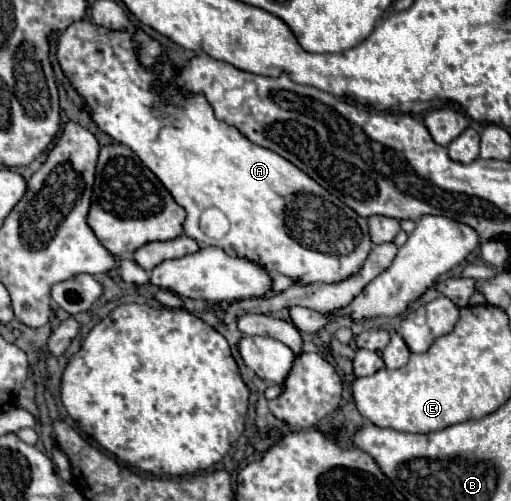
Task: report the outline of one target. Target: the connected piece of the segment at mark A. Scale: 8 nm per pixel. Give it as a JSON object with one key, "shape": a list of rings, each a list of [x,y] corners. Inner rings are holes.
{"shape":[[[79,20],[79,22],[71,24],[65,32],[59,34],[57,60],[59,60],[59,64],[61,64],[63,72],[65,72],[65,76],[71,80],[73,88],[85,98],[85,102],[87,102],[87,106],[89,106],[89,110],[91,110],[93,122],[95,122],[103,132],[107,132],[113,140],[117,140],[117,142],[129,146],[129,148],[141,158],[141,162],[145,162],[145,166],[161,180],[161,184],[169,190],[169,194],[173,196],[173,200],[187,212],[187,218],[185,218],[185,222],[183,222],[183,230],[185,230],[187,236],[191,236],[193,240],[203,242],[203,244],[207,244],[207,246],[219,246],[219,248],[225,250],[225,254],[229,254],[229,256],[235,254],[235,256],[239,256],[239,258],[253,260],[253,262],[257,262],[259,266],[263,266],[269,274],[275,274],[275,272],[277,272],[277,274],[289,276],[289,278],[293,278],[295,284],[299,284],[299,286],[307,286],[309,282],[343,282],[345,278],[353,278],[353,274],[357,274],[357,270],[361,270],[365,258],[369,256],[369,250],[373,248],[373,242],[371,242],[371,238],[369,238],[367,220],[361,218],[357,212],[353,212],[349,206],[345,206],[339,198],[335,198],[333,194],[329,194],[323,186],[319,186],[319,184],[317,184],[313,178],[309,178],[305,172],[301,172],[295,164],[291,164],[289,160],[281,158],[279,154],[275,154],[275,152],[271,152],[271,150],[267,150],[267,148],[255,146],[253,142],[249,142],[247,138],[243,138],[233,126],[229,126],[229,124],[217,120],[217,118],[213,116],[213,108],[209,106],[209,102],[207,102],[203,96],[189,96],[189,94],[185,94],[185,96],[181,96],[181,102],[175,100],[175,104],[173,104],[173,102],[167,102],[167,104],[165,104],[165,102],[163,102],[163,96],[161,96],[159,92],[153,92],[153,90],[151,90],[151,86],[155,84],[157,74],[151,72],[151,70],[145,70],[145,68],[137,62],[135,44],[131,42],[131,34],[129,34],[129,32],[111,32],[111,30],[105,30],[105,28],[97,28],[97,26],[91,24],[91,22]],[[213,206],[219,208],[219,210],[229,218],[229,224],[231,224],[231,230],[229,230],[223,238],[219,238],[219,240],[209,238],[209,236],[203,234],[201,228],[199,228],[199,216],[203,214],[203,210],[213,208]]]}

